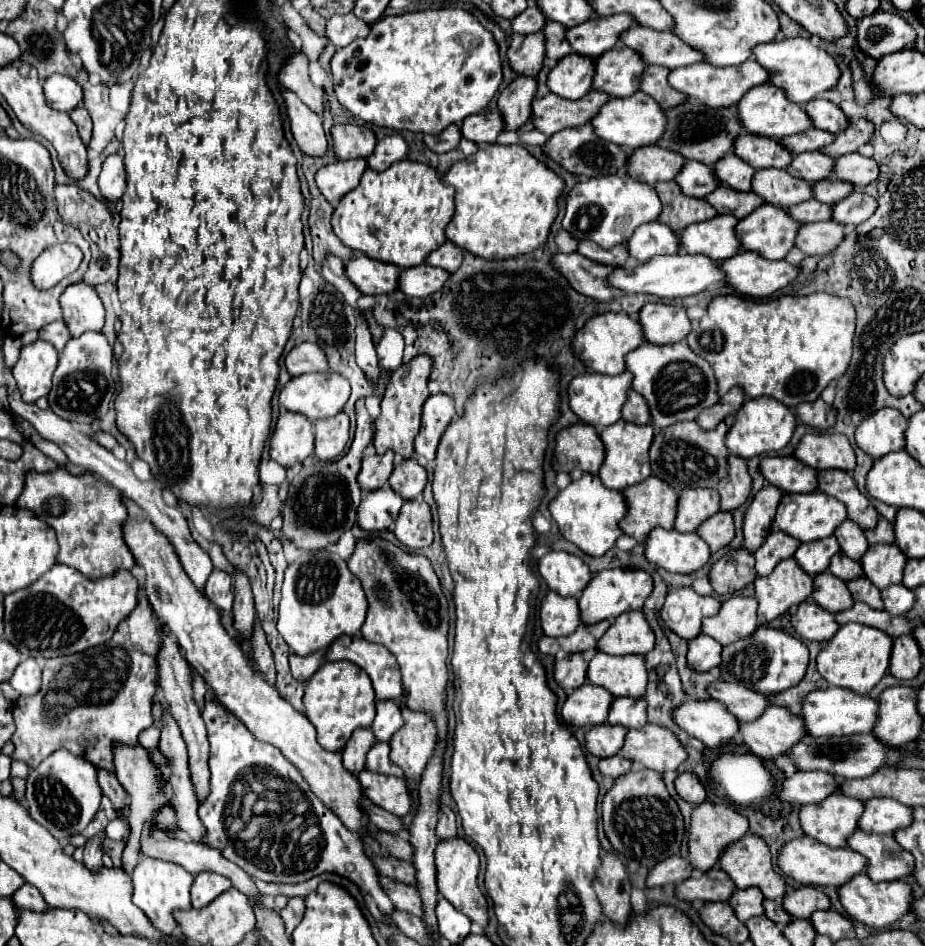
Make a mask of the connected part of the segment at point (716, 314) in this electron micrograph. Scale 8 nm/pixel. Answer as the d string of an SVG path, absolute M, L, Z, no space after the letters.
M814 293L806 297L782 295L770 301L716 297L706 319L688 333L688 347L706 359L718 381L718 395L740 385L748 397L774 397L786 407L818 399L822 389L844 375L852 357L856 313L850 301Z

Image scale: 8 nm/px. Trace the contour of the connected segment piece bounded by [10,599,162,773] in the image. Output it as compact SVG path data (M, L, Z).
M146 599L138 601L138 607L118 625L112 639L102 645L90 647L86 651L48 659L44 665L44 681L36 695L20 697L14 703L14 721L16 721L16 733L12 737L14 753L10 755L12 761L24 761L28 767L36 769L48 755L52 755L56 749L68 749L70 753L88 759L98 769L106 769L114 773L114 745L124 743L128 747L134 747L138 743L138 735L152 727L152 697L158 689L156 679L156 651L158 651L158 619L150 609L150 603Z

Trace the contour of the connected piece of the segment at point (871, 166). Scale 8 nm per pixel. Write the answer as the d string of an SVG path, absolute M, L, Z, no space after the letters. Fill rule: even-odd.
M848 153L834 159L832 175L852 185L868 185L878 177L878 163L858 153Z

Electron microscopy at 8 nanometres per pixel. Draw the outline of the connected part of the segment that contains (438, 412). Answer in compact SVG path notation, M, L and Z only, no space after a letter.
M436 393L430 395L424 403L422 411L422 429L416 437L416 453L424 455L428 461L434 459L436 447L440 443L442 433L450 425L450 421L456 417L454 409L454 397L448 393Z

